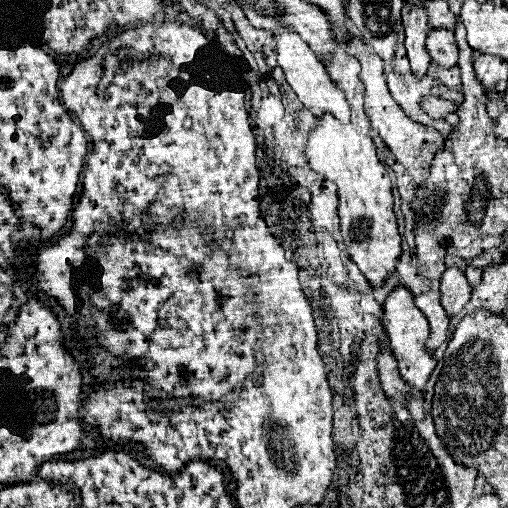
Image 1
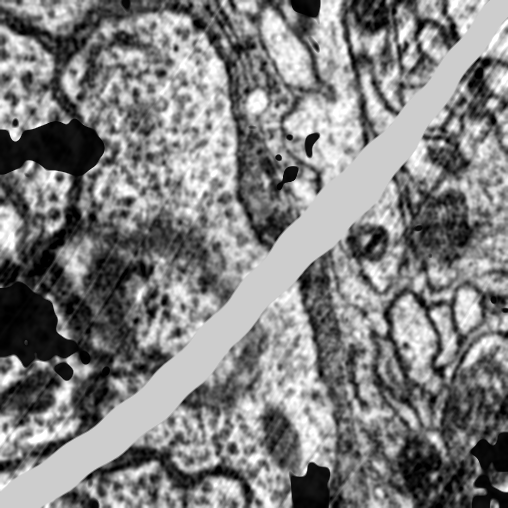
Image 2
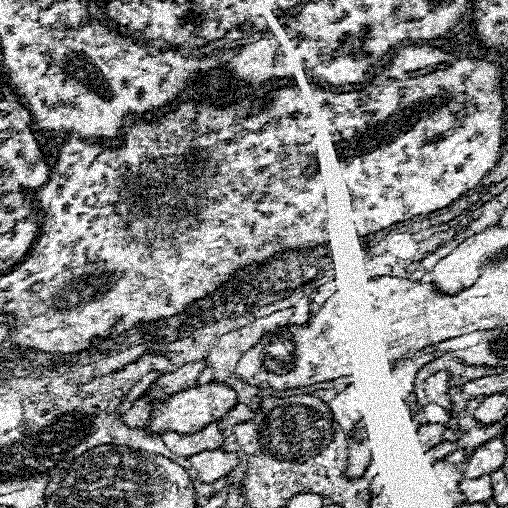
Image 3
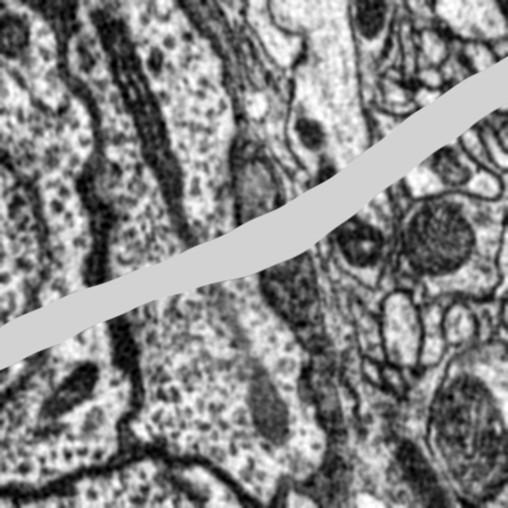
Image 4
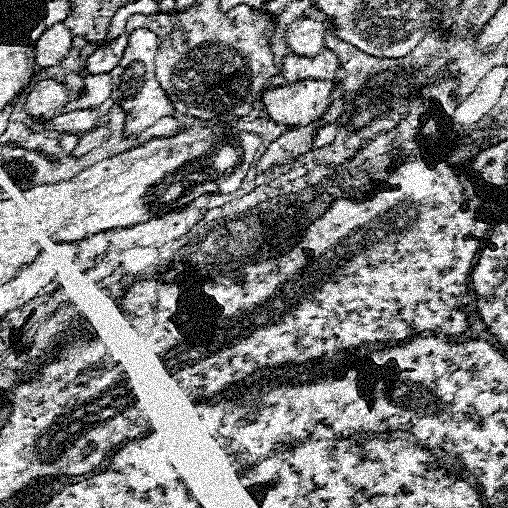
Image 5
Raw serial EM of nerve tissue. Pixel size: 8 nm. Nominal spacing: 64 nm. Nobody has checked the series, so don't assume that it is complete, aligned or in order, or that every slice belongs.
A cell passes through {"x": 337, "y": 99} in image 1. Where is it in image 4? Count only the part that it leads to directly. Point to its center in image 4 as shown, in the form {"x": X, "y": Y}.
{"x": 285, "y": 51}

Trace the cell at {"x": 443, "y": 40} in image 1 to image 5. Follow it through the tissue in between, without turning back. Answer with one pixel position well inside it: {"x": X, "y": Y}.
{"x": 44, "y": 96}

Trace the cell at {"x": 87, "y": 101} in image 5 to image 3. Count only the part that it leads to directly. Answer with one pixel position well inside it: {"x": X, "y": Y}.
{"x": 433, "y": 415}

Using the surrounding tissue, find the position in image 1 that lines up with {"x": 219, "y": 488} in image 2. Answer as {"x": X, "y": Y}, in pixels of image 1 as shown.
{"x": 207, "y": 476}

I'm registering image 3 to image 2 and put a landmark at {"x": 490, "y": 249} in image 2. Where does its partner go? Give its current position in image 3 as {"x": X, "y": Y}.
{"x": 284, "y": 480}

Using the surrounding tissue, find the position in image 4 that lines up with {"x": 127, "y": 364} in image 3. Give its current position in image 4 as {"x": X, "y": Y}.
{"x": 354, "y": 398}

